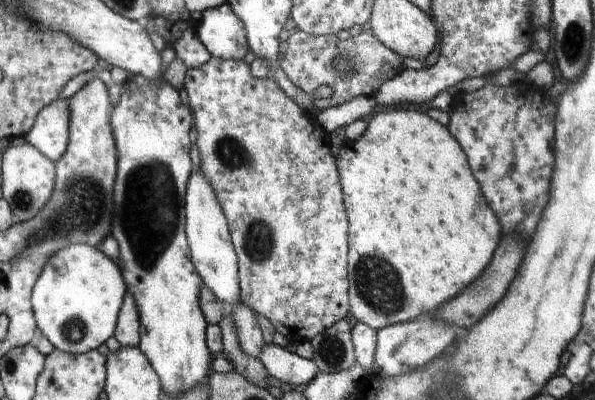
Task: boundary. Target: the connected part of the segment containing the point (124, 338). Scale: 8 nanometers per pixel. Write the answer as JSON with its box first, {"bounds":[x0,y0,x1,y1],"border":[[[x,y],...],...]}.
{"bounds":[114,290,141,346],"border":[[[127,290],[118,315],[118,320],[116,321],[117,327],[114,333],[115,339],[119,341],[121,346],[138,346],[141,337],[141,331],[139,331],[141,324],[139,319],[139,310],[137,309],[137,303],[135,303],[135,297],[131,295],[131,291]]]}

